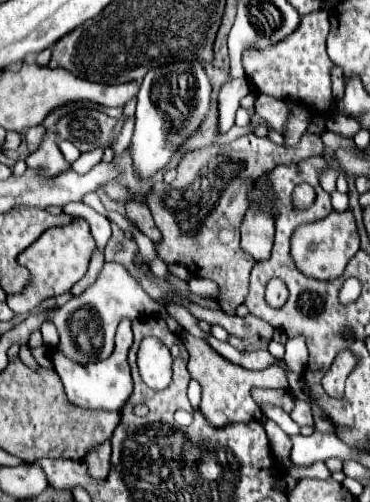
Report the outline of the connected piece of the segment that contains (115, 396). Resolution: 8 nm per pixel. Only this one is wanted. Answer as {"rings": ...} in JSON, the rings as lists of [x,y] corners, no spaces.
{"rings":[[[123,318],[117,326],[115,334],[115,350],[109,358],[97,360],[97,362],[87,362],[87,364],[77,364],[75,360],[67,358],[59,346],[51,348],[51,360],[55,366],[55,372],[59,374],[65,394],[69,402],[89,408],[89,410],[109,410],[109,412],[121,412],[129,396],[133,394],[133,380],[131,380],[131,368],[127,362],[127,352],[133,344],[133,332],[131,332],[131,320]]]}

